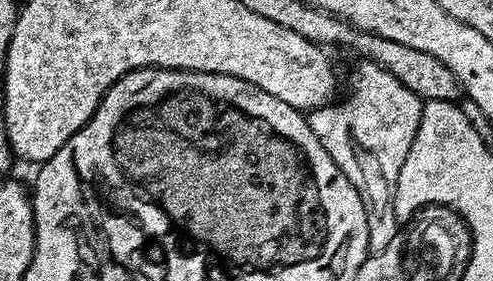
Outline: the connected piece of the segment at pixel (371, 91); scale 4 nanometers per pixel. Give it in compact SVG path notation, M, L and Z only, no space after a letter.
M365 61L357 65L350 96L343 103L334 101L309 112L308 118L312 133L316 133L328 157L336 161L344 177L352 181L356 193L360 193L368 217L368 245L371 252L380 252L400 231L394 212L396 185L400 181L400 165L404 165L404 157L408 157L420 125L423 100L412 89L404 89L380 65Z

